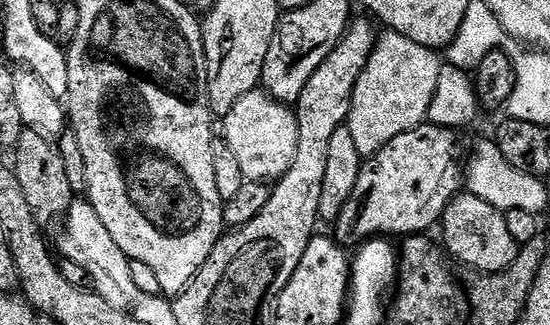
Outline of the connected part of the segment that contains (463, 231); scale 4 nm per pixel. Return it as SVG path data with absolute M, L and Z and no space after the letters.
M460 192L445 208L442 230L441 242L448 255L456 263L459 261L472 266L479 274L496 274L507 270L519 255L520 243L516 242L515 234L509 232L506 213L493 208L493 204L485 204L485 200L470 192Z

